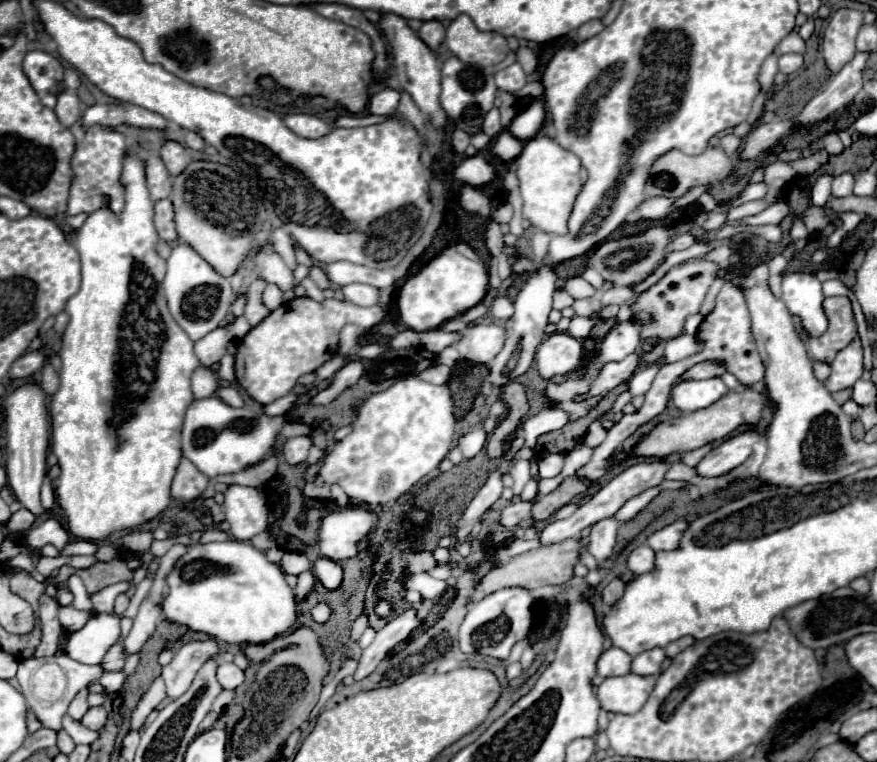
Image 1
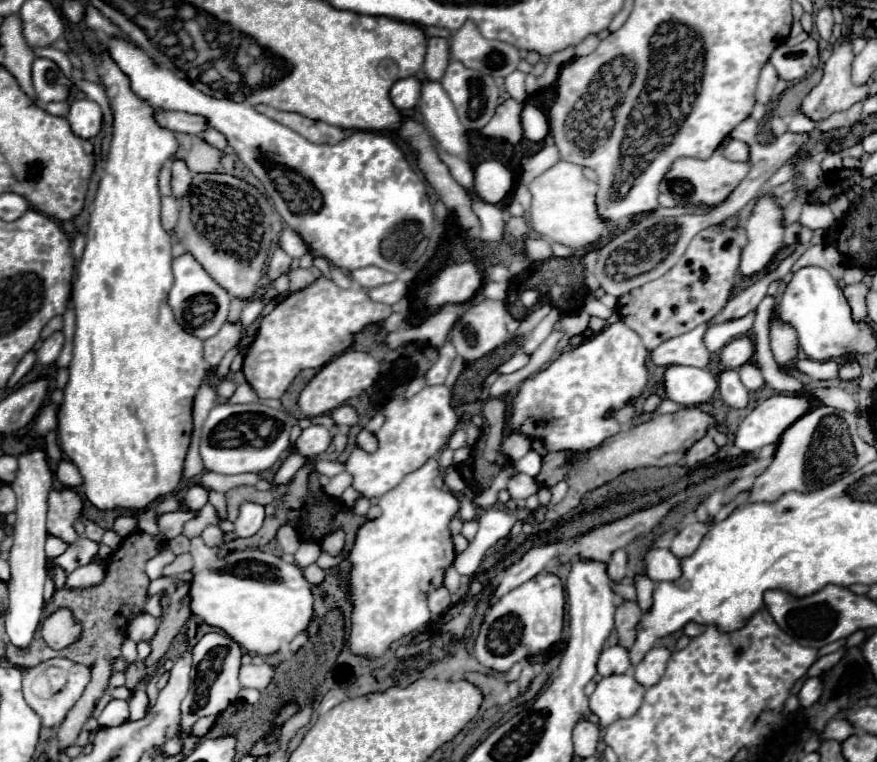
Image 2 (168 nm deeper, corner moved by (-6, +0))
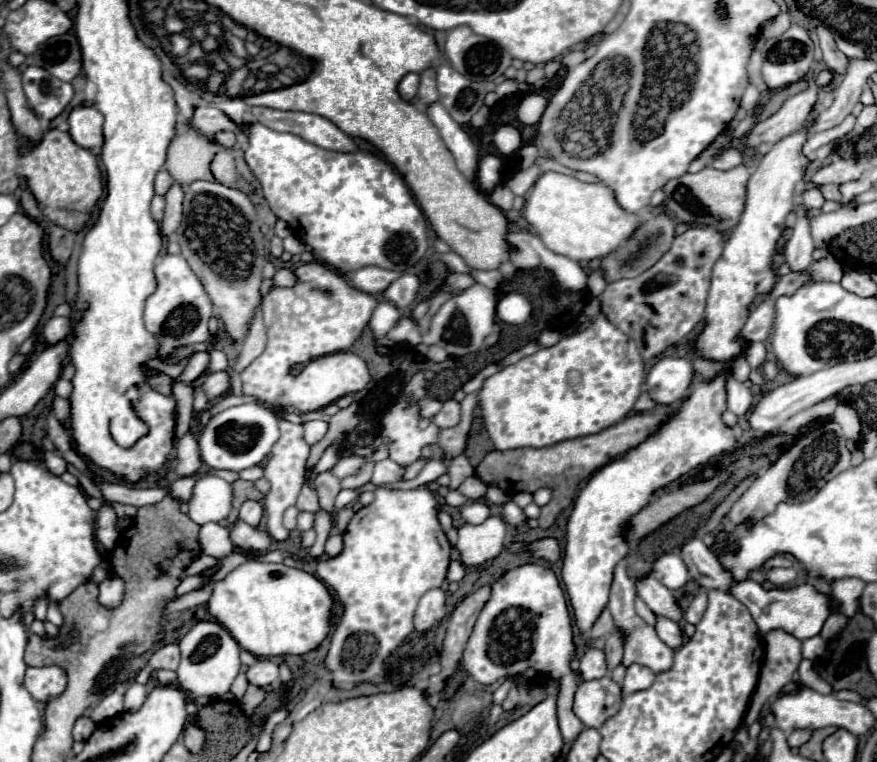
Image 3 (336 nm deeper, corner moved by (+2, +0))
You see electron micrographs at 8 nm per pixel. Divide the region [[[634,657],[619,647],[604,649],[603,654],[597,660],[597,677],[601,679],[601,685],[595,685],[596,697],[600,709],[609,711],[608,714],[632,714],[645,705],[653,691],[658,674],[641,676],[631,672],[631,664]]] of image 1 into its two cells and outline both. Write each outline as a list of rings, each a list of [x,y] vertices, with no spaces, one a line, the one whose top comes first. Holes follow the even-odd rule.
[[[619,647],[604,649],[603,654],[597,660],[597,677],[604,679],[628,675],[631,672],[633,659],[633,656]]]
[[[629,672],[628,675],[601,679],[601,685],[595,685],[601,711],[605,709],[609,711],[608,714],[638,713],[649,699],[658,676],[641,676]]]

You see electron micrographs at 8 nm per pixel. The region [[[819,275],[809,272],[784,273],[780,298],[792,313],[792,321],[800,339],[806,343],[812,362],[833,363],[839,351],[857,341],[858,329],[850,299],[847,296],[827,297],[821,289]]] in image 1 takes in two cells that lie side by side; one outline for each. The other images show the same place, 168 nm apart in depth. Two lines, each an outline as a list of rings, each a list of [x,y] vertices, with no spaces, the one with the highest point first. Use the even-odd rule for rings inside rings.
[[[809,272],[784,273],[780,298],[792,316],[799,316],[802,328],[810,336],[821,336],[828,329],[827,317],[822,309],[824,294],[819,275]]]
[[[847,296],[824,298],[822,309],[827,317],[828,329],[821,336],[810,336],[802,328],[801,318],[792,316],[796,332],[806,343],[812,362],[831,364],[839,351],[857,341],[858,329],[851,304]]]

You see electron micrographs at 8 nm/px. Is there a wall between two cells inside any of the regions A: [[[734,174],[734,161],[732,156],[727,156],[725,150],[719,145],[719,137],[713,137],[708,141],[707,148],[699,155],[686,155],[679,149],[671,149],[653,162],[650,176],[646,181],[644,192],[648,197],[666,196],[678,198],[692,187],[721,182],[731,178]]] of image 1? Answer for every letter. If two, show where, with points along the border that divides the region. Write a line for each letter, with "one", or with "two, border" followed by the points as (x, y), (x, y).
A: one

